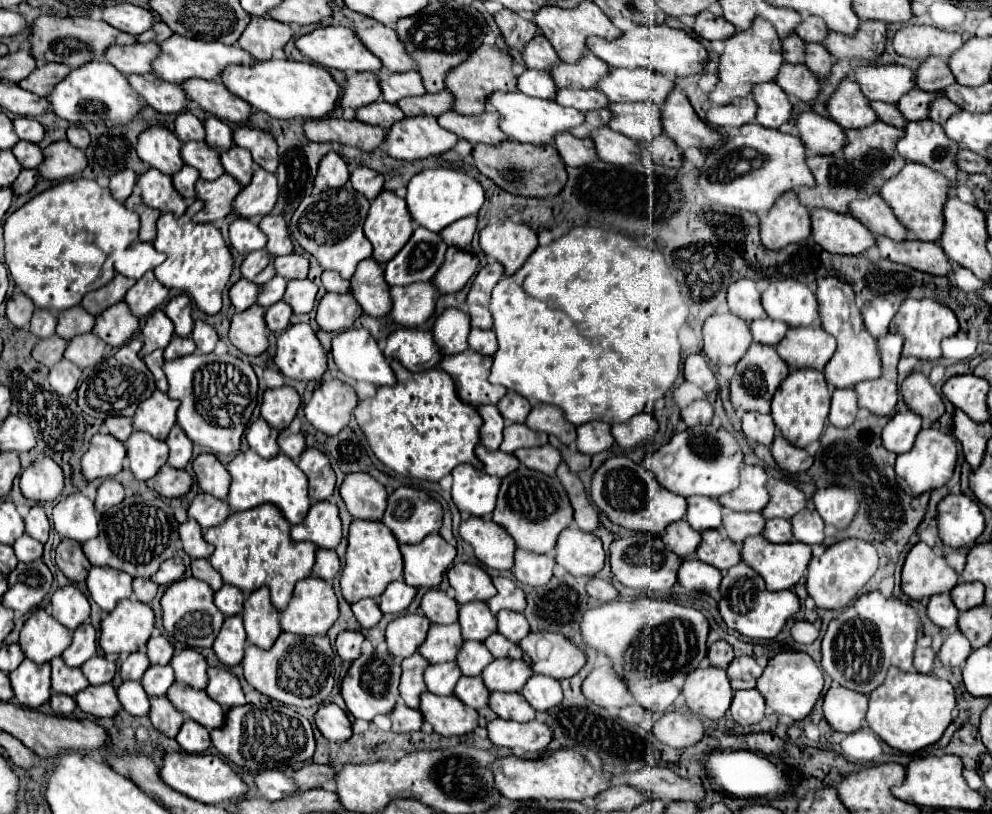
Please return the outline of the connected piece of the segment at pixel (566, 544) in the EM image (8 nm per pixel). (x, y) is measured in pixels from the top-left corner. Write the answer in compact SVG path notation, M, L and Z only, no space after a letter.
M567 527L557 539L557 563L565 567L571 575L593 577L603 569L605 551L601 539L593 533L585 533L577 527Z

